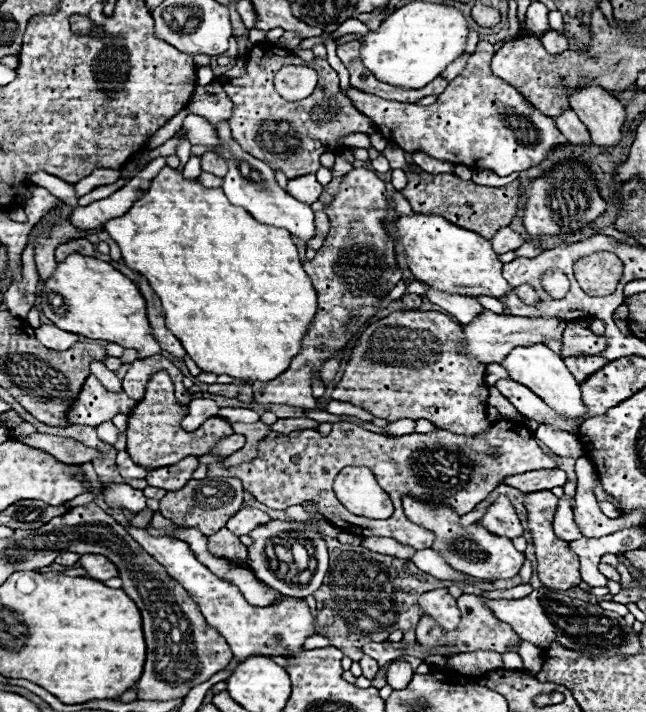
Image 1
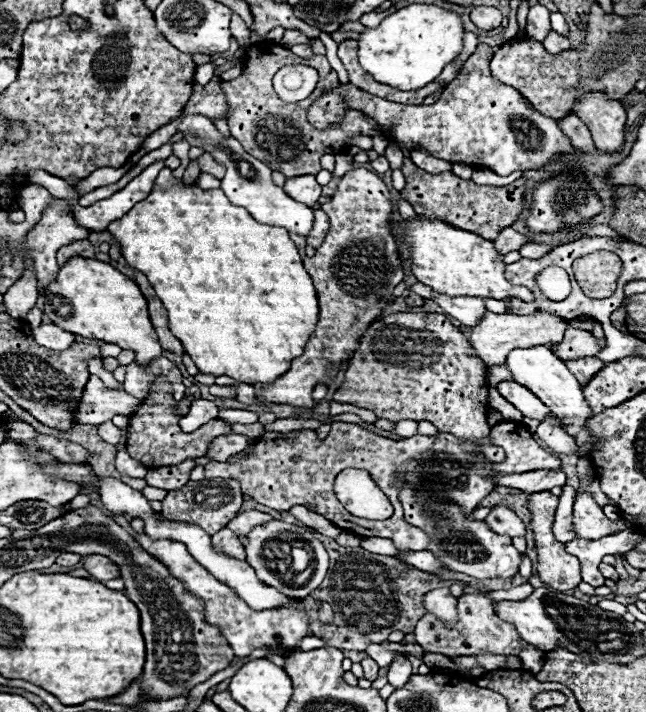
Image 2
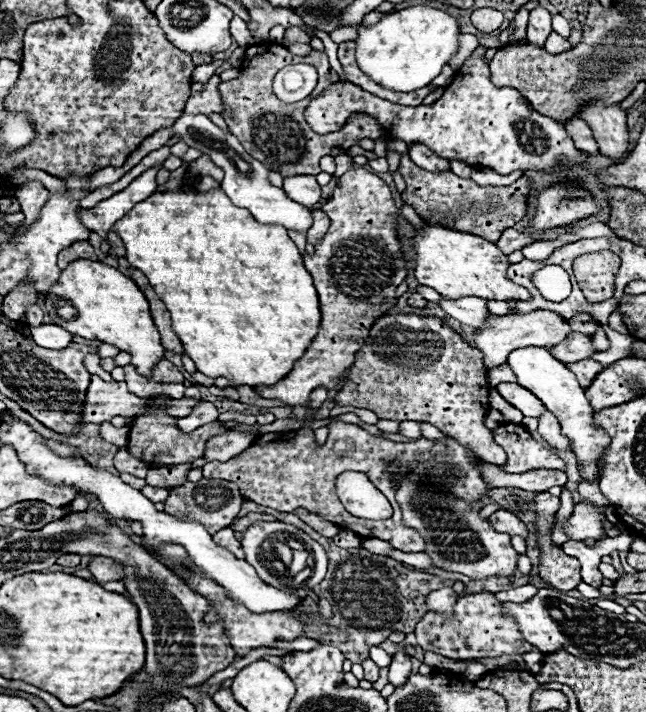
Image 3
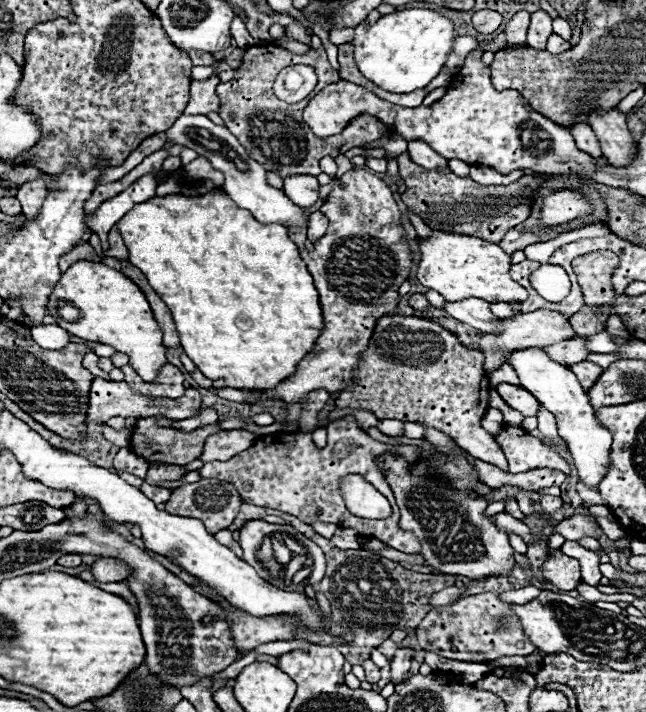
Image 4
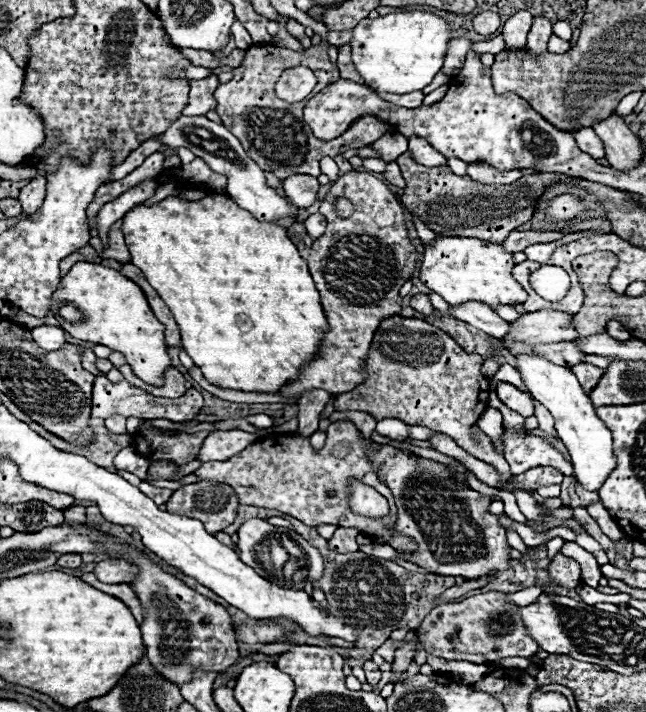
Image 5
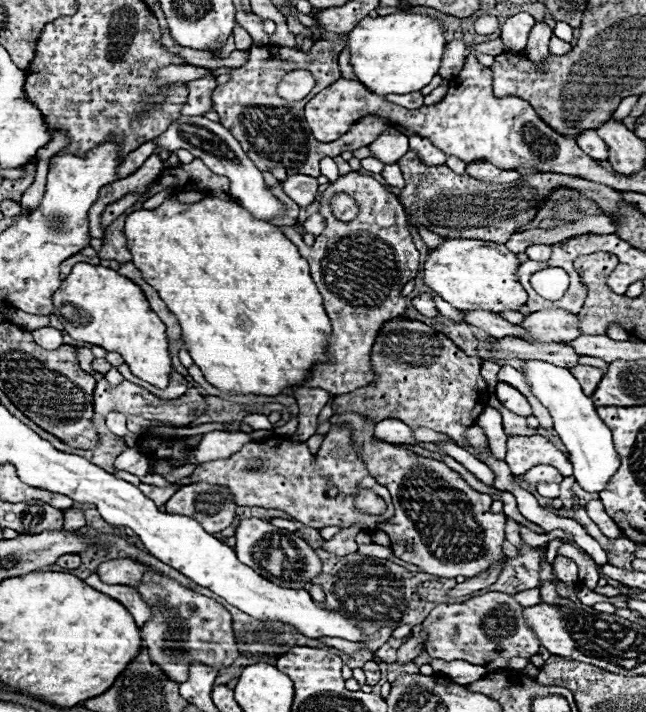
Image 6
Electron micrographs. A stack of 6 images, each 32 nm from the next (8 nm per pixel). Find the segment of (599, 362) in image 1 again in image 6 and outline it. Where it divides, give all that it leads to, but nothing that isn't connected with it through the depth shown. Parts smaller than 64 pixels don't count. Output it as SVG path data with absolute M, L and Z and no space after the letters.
M574 366L570 370L572 370L572 376L582 384L584 394L588 394L588 396L592 396L592 392L596 392L594 388L600 384L600 378L604 376L604 370L594 368L594 366Z

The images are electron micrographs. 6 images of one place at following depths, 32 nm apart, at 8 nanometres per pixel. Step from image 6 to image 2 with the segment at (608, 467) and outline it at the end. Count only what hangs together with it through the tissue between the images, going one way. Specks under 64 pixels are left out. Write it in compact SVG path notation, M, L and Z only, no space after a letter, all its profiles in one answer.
M546 346L516 348L516 350L512 350L508 354L506 366L510 368L510 372L512 372L512 376L514 376L516 382L520 382L522 386L528 386L528 390L532 390L560 418L560 422L564 426L564 432L568 436L572 436L574 442L576 442L576 446L578 446L578 458L588 460L592 464L592 474L596 474L596 468L594 468L594 452L598 450L600 438L598 436L592 436L592 432L586 428L586 422L592 416L592 412L590 412L590 406L584 400L582 386L578 384L576 376Z

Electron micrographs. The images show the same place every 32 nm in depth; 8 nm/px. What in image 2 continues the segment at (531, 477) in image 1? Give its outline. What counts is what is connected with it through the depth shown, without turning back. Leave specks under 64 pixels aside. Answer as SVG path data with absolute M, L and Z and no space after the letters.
M532 470L528 474L500 474L496 478L498 486L510 486L524 492L544 492L554 486L566 484L566 474L562 470Z

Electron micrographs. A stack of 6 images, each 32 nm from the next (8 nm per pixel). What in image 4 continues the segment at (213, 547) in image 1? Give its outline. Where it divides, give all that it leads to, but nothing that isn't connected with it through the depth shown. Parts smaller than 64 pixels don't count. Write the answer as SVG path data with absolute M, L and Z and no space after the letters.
M228 530L218 532L218 542L224 544L224 546L228 546L232 552L236 552L236 556L242 556L242 548L240 548L240 544L232 538L232 532L228 532Z

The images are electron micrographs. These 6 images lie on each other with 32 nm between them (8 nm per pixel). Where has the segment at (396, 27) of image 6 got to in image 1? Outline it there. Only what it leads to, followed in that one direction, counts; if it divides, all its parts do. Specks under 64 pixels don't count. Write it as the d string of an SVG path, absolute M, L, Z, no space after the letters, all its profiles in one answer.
M412 2L390 14L378 30L370 30L362 36L360 58L364 68L372 70L380 82L416 90L438 78L448 64L462 56L466 34L468 28L460 10L442 4Z

